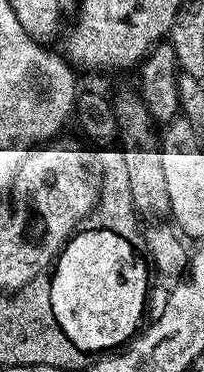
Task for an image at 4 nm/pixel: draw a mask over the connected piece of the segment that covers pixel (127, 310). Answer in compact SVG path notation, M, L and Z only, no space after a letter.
M109 227L78 230L62 247L55 262L61 267L61 283L77 283L77 327L81 327L81 319L101 319L97 343L89 343L89 353L112 352L117 349L117 339L127 344L138 334L151 290L150 268L142 259L119 232Z

